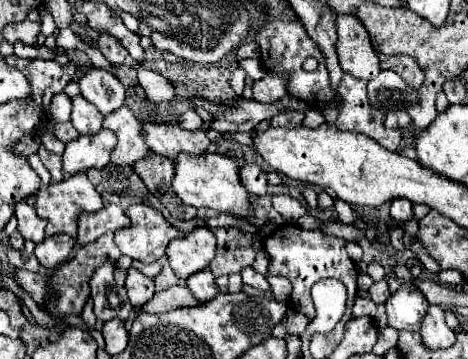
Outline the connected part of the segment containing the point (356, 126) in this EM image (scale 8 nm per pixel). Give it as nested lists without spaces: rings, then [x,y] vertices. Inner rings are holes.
[[[345,75],[339,83],[339,117],[337,117],[337,129],[341,131],[359,131],[371,139],[375,139],[379,145],[397,151],[399,141],[403,137],[401,129],[385,129],[383,127],[383,113],[371,105],[367,99],[367,89],[363,79],[355,79]]]

